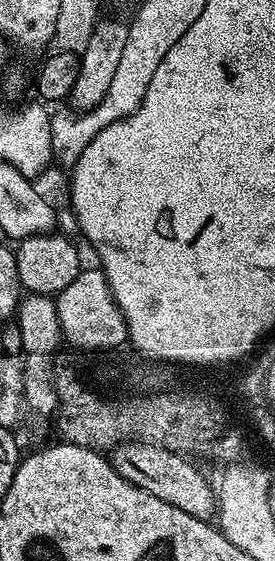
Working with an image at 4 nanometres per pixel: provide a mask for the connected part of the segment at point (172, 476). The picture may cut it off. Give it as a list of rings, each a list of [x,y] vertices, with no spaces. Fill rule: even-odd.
[[[122,443],[111,452],[113,468],[133,485],[146,489],[153,497],[195,518],[212,521],[219,512],[219,496],[208,480],[182,454],[167,451],[155,445]],[[213,516],[213,517],[212,517]]]

